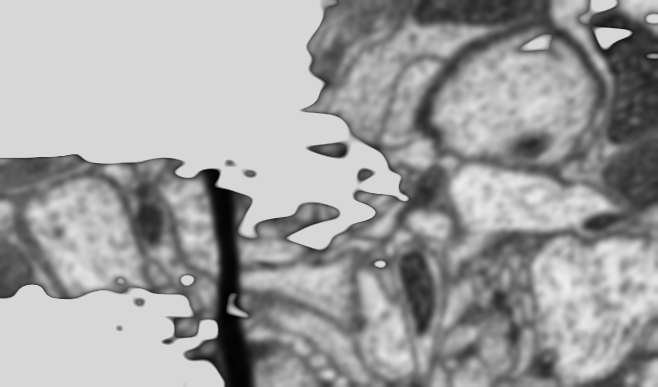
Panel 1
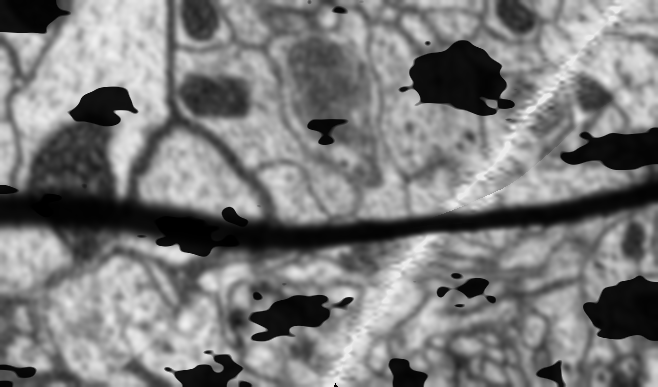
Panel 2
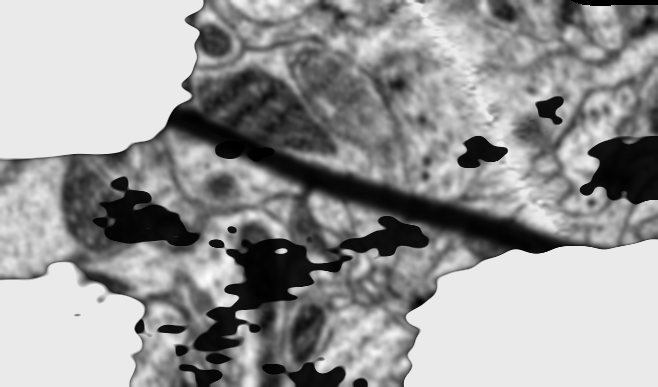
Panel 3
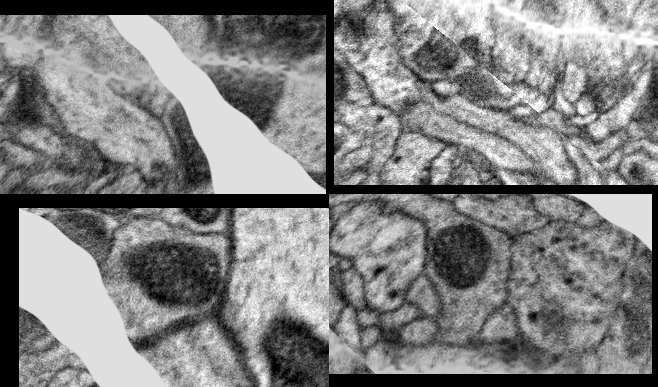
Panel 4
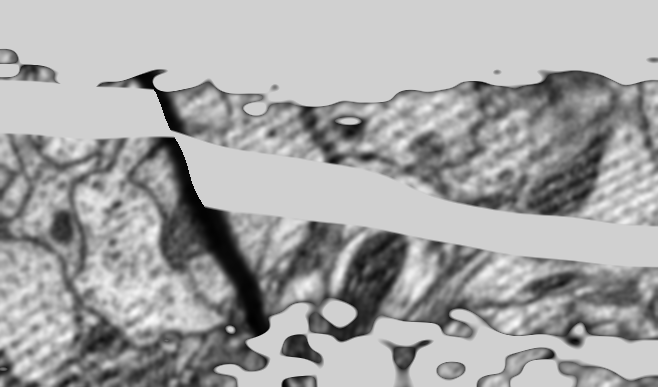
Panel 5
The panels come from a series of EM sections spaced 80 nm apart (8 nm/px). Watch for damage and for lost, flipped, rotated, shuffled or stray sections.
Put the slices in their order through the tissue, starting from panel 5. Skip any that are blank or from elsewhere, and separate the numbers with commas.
5, 3, 1, 4, 2

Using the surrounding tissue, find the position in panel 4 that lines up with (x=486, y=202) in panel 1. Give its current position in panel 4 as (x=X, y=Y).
(x=81, y=112)

